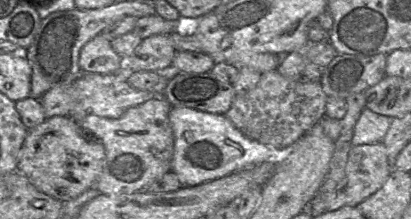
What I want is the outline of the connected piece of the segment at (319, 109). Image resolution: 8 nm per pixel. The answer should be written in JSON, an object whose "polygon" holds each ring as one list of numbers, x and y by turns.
{"polygon":[[272,70,261,74,254,89,236,95,225,116,246,137,284,149,325,117,326,98,320,82,295,81,282,76,278,70]]}

